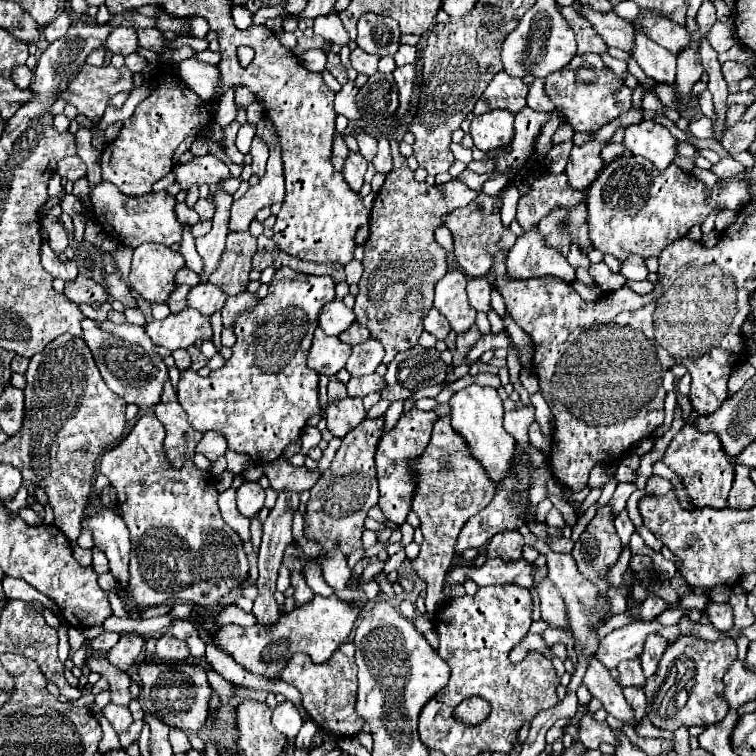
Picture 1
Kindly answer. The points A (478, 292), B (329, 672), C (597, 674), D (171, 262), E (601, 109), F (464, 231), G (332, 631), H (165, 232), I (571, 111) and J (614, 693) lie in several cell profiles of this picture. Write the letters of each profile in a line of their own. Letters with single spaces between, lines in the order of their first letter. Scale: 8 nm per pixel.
A
B
C J
D
E I
F
G
H

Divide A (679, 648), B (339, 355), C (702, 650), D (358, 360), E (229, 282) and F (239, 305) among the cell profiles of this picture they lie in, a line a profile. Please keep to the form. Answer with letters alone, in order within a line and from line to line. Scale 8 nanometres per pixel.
A C
B
D
E
F

